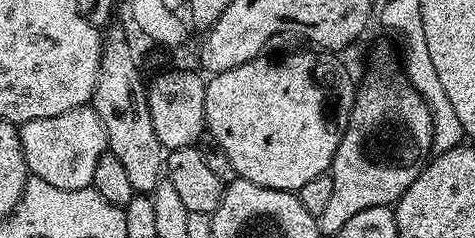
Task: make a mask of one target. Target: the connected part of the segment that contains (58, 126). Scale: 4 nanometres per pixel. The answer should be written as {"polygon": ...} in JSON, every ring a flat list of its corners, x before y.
{"polygon":[[90,105,75,107,58,117,35,118,19,126,20,148,29,172,58,189,91,184,98,157,107,150,105,129]]}

